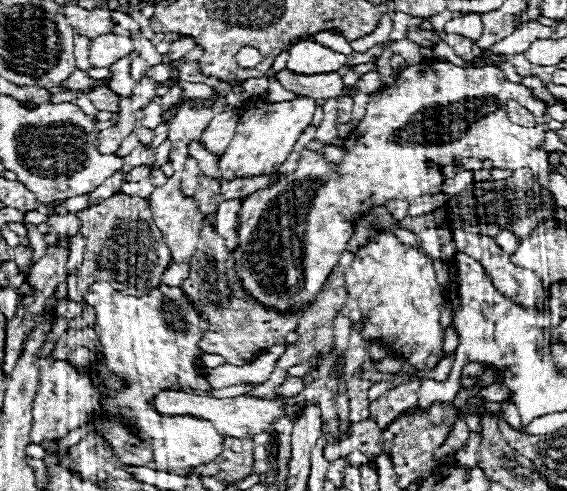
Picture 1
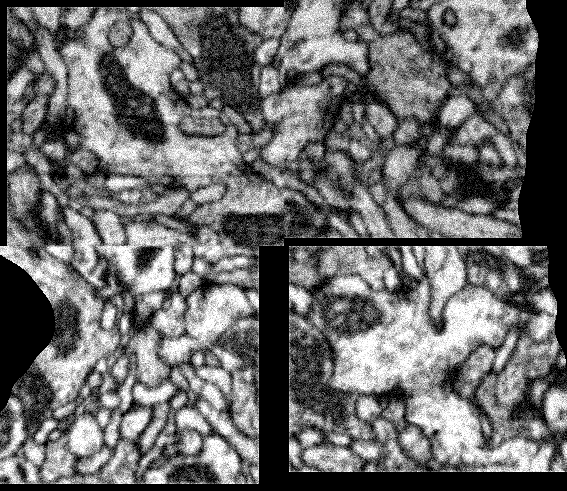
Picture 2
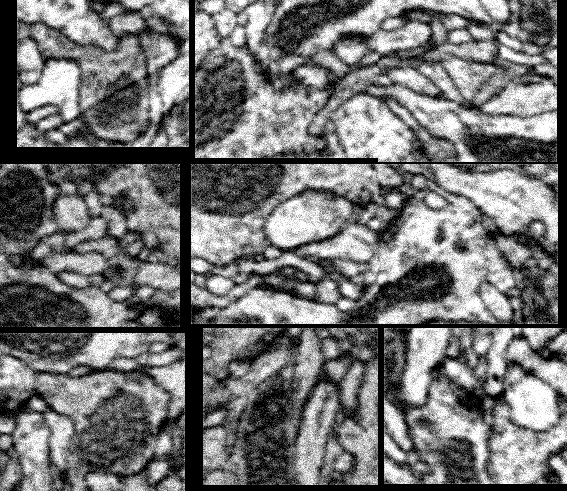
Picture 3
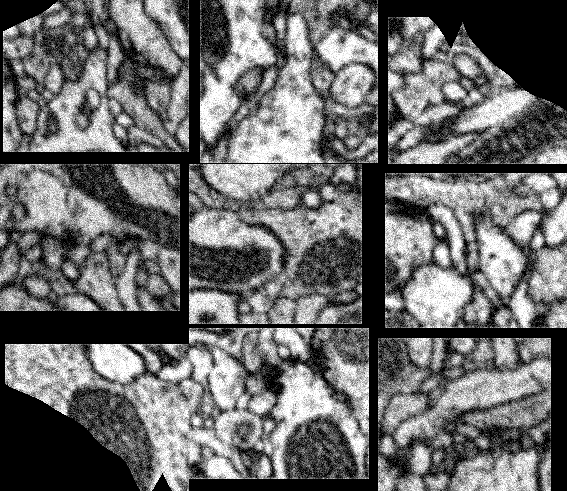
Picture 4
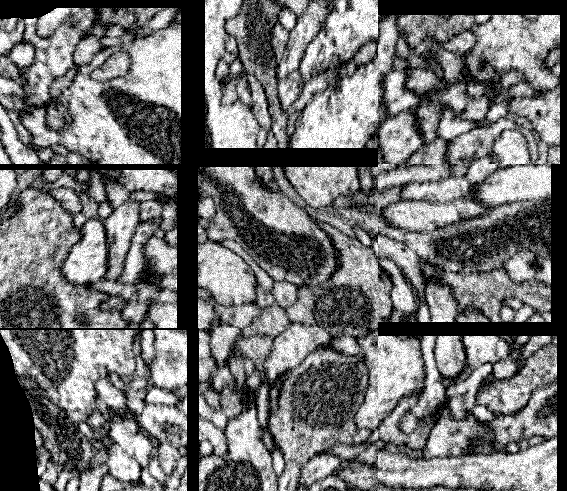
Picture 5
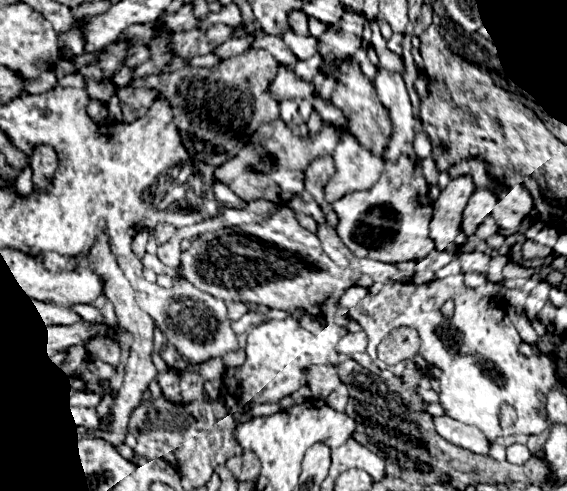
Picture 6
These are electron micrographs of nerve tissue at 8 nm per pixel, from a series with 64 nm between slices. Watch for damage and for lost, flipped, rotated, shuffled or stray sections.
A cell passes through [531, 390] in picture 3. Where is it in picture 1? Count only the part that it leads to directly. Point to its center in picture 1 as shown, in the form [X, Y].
[234, 418]

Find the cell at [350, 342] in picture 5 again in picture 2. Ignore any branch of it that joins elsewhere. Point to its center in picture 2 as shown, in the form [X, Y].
[300, 297]

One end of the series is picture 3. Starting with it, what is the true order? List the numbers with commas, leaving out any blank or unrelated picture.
3, 4, 5, 1, 2, 6

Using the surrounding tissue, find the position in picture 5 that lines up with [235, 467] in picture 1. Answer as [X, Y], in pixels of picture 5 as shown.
[490, 287]

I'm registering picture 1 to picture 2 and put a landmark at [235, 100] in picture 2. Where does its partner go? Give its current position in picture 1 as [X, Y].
[454, 208]

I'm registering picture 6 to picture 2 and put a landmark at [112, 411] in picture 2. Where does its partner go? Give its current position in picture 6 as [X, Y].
[380, 36]

